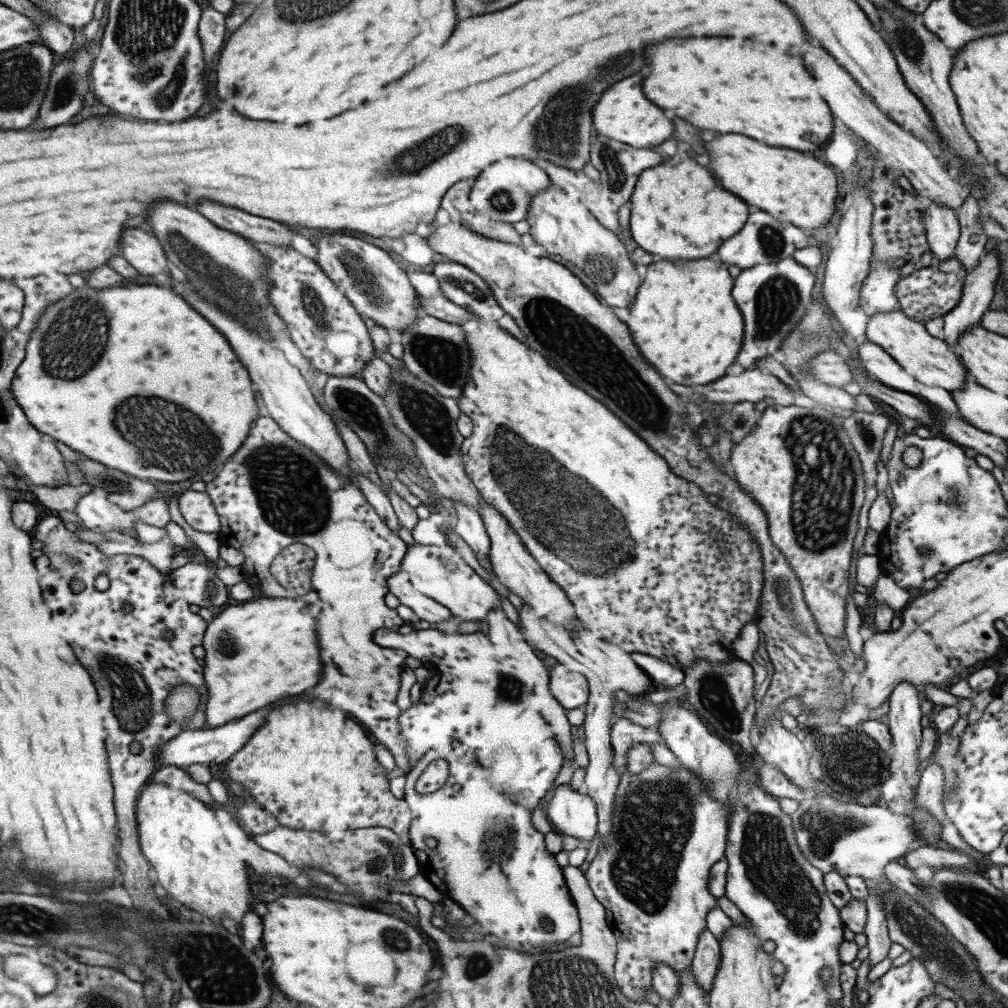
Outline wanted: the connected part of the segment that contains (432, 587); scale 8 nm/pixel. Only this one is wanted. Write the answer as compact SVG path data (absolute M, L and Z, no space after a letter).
M416 542L407 545L399 571L405 572L408 580L417 586L422 594L439 602L464 621L481 622L485 625L489 612L494 607L501 607L495 587L488 585L466 561L464 562L462 555L460 556L452 545L427 546Z

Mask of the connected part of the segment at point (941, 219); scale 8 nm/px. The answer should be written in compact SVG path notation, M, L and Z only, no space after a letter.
M928 202L922 222L935 261L955 256L955 249L961 234L956 213L952 209Z

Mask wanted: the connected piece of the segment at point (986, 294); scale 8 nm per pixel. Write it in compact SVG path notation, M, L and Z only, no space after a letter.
M995 248L990 253L984 254L980 262L968 272L963 282L964 292L962 292L962 298L960 298L958 306L952 308L952 312L948 312L948 314L943 316L944 340L950 346L957 346L957 342L959 342L959 338L963 335L963 332L967 328L979 324L981 316L990 307L995 294L994 288L996 288L996 282L998 282L1000 274L1002 274L1000 270L1002 262L1002 254Z

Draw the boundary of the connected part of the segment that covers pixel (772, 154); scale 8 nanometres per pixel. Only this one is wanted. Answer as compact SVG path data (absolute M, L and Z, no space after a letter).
M728 134L704 144L710 154L710 168L718 184L744 202L754 204L752 209L768 212L776 220L799 229L825 227L840 206L839 185L834 168L812 156L790 148L772 148L750 140L748 136Z

